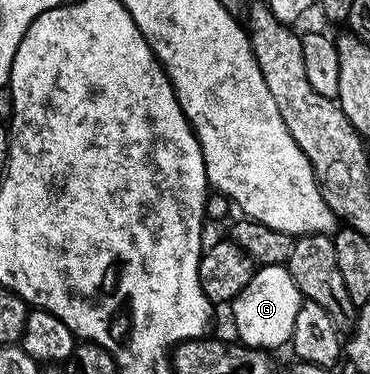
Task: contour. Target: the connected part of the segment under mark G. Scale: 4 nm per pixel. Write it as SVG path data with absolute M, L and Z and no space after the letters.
M287 268L257 269L250 284L242 288L242 292L230 306L236 330L240 333L239 341L243 345L269 352L275 351L275 346L287 347L292 341L294 316L298 316L301 301L300 290Z

